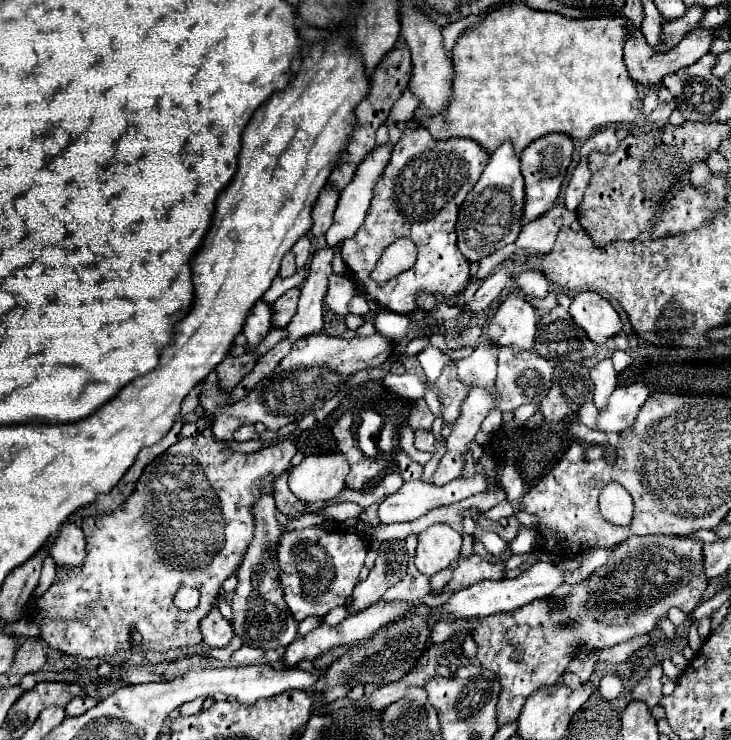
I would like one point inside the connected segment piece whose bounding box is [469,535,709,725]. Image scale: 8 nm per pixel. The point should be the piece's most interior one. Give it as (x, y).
(644, 577)

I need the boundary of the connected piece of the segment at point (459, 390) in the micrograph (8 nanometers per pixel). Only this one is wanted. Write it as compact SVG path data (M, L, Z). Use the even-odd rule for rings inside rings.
M447 363L443 373L439 375L439 379L435 381L437 389L439 389L439 401L441 401L441 419L445 425L451 425L459 411L461 411L461 403L467 397L467 387L463 383L457 381L457 371L455 371L455 363Z

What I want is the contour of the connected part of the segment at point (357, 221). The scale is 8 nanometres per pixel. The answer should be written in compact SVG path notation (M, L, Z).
M381 145L381 147L373 149L369 153L369 157L365 157L363 163L357 167L357 173L355 173L353 181L341 191L339 205L335 209L335 221L329 227L329 231L325 233L325 241L327 243L341 243L341 241L353 237L359 231L359 227L363 225L363 221L367 217L367 209L369 209L369 203L371 203L371 197L373 197L373 185L377 183L379 175L383 173L383 169L385 169L385 165L389 161L389 153L391 153L389 145Z

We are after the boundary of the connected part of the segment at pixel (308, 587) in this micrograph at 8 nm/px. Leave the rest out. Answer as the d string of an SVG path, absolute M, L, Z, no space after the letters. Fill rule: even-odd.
M323 525L285 531L279 537L277 561L279 561L279 583L283 599L297 621L307 617L325 617L331 609L345 605L351 595L369 543L359 533L327 529Z

